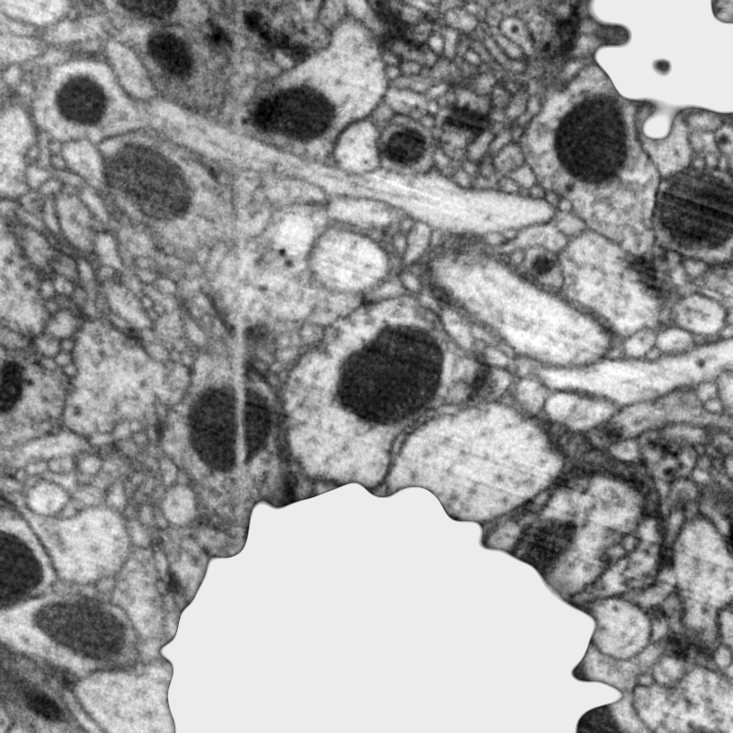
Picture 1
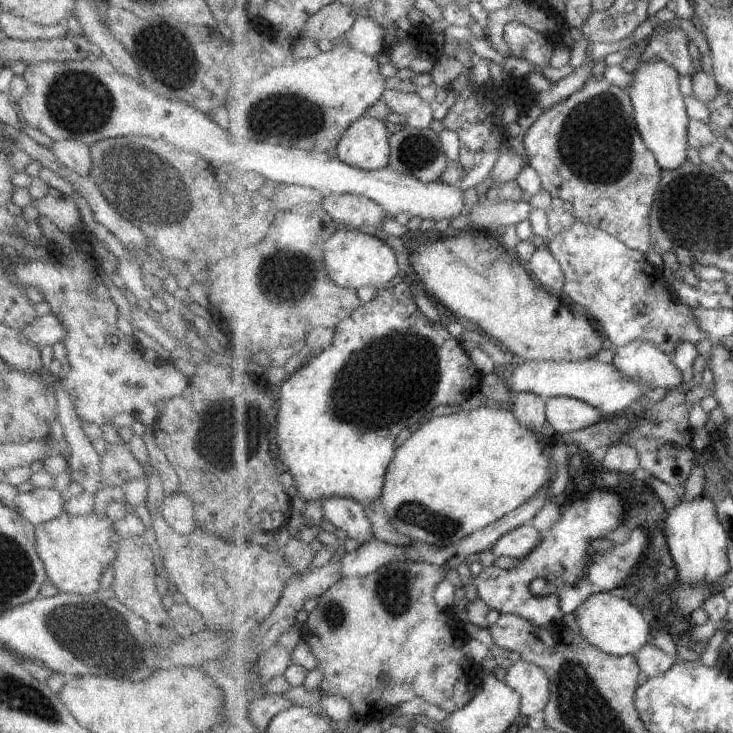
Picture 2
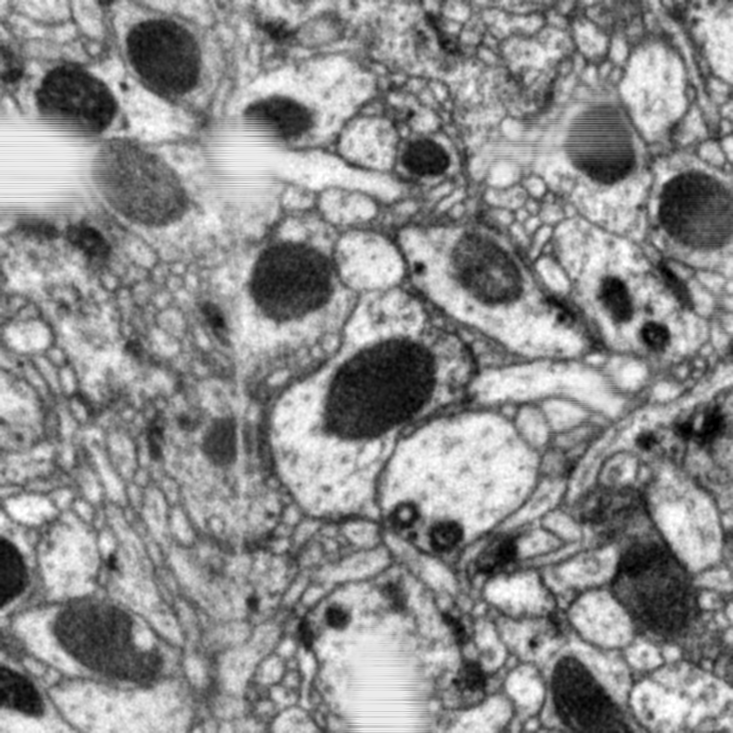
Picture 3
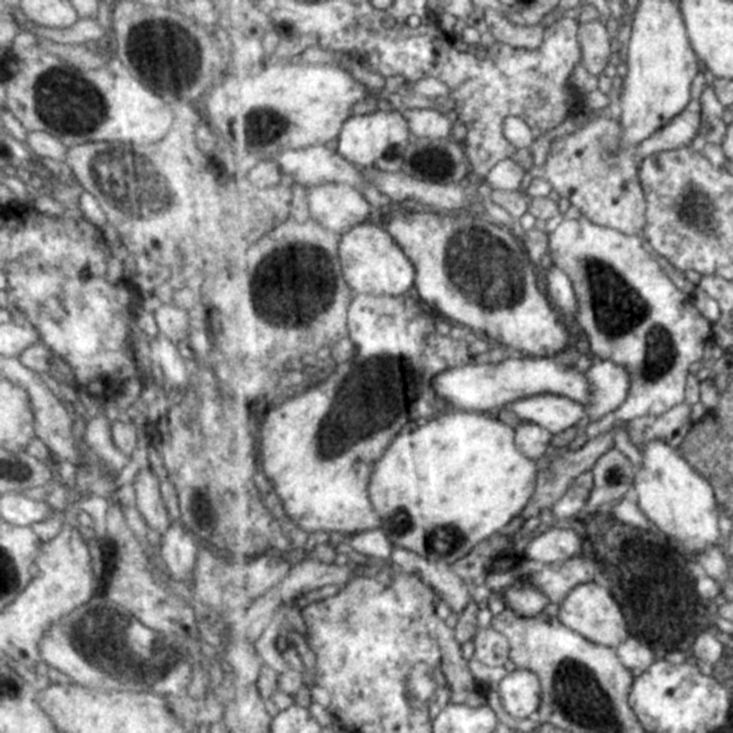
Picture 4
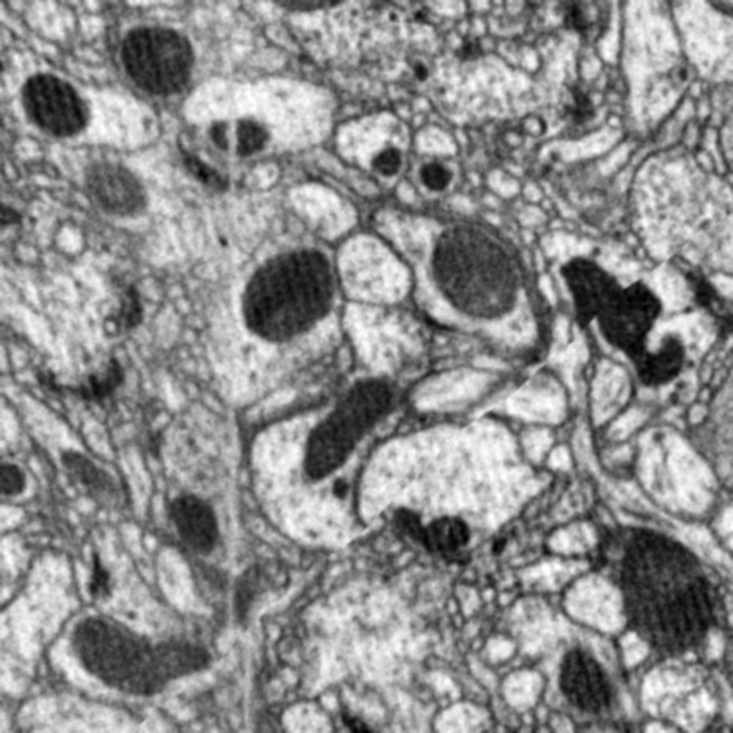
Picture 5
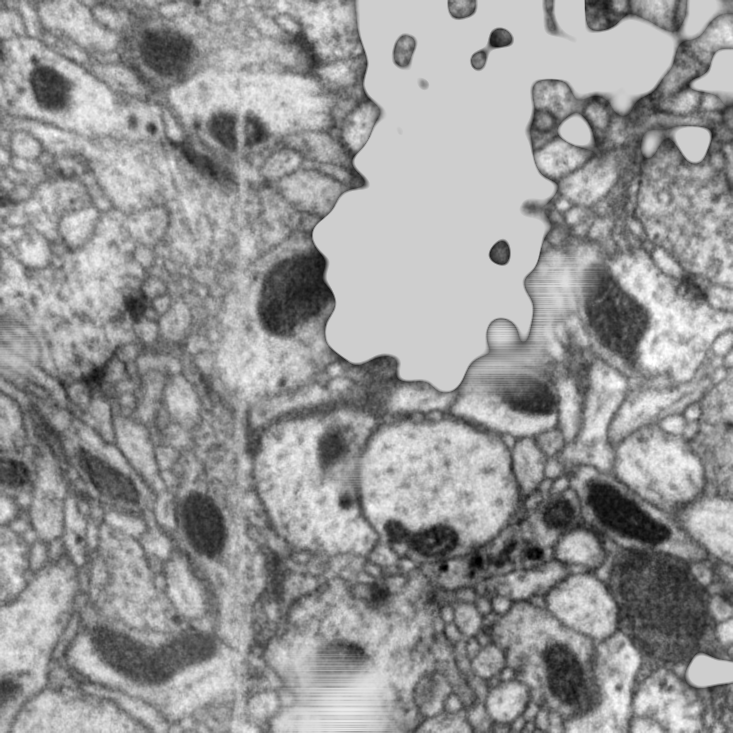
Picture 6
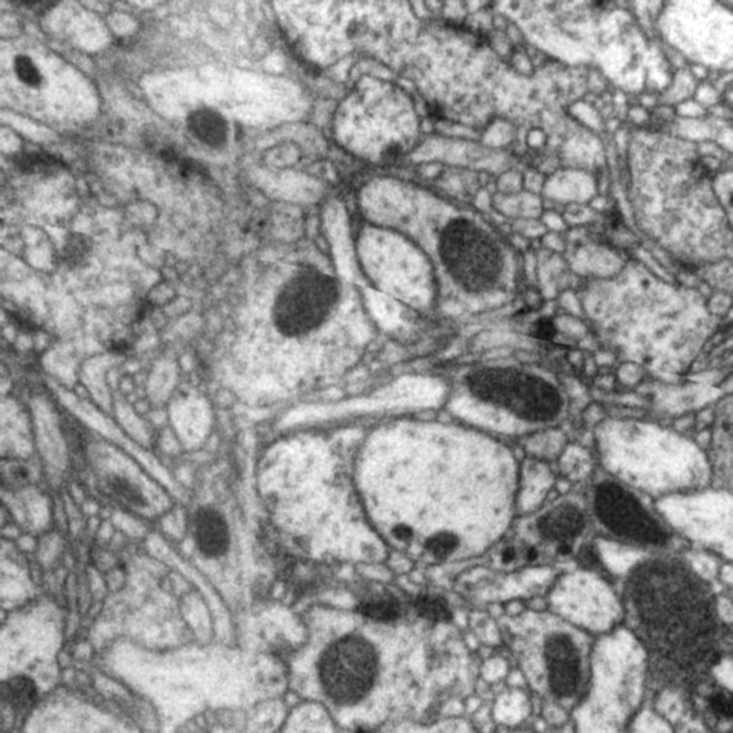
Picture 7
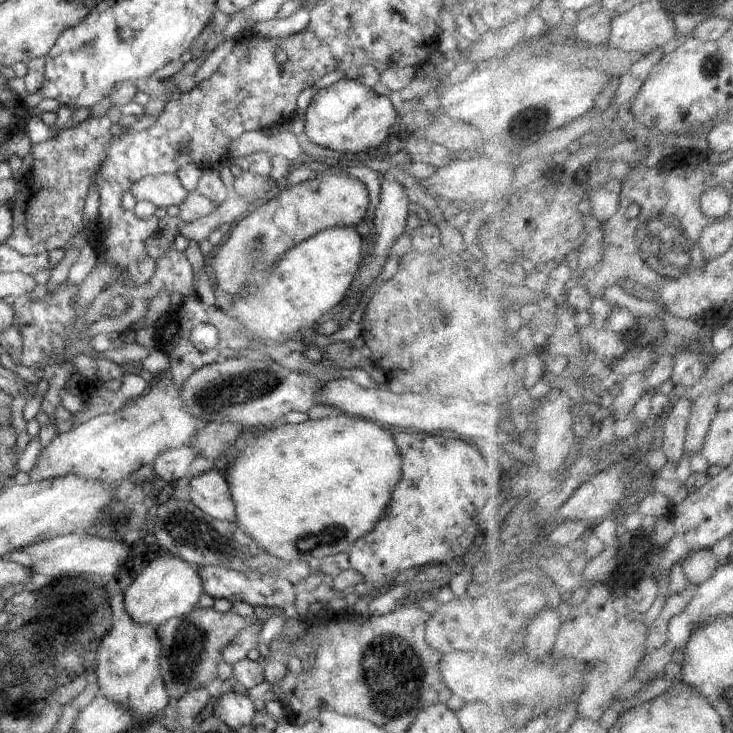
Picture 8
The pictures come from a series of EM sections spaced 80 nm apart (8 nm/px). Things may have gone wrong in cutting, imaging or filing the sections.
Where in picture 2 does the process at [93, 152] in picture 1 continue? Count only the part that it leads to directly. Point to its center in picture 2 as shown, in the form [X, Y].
[74, 155]

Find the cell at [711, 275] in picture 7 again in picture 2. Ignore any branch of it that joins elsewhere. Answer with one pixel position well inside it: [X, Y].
[704, 217]

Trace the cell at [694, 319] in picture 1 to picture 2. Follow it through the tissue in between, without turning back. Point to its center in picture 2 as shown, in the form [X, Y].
[719, 323]

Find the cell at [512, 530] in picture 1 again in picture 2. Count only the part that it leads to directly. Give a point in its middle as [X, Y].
[521, 542]

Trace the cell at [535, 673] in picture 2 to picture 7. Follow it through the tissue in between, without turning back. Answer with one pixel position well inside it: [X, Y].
[513, 708]

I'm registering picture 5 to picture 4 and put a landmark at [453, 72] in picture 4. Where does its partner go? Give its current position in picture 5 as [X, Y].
[445, 79]

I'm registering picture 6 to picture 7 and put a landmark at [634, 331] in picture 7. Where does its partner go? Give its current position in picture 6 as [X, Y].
[643, 333]

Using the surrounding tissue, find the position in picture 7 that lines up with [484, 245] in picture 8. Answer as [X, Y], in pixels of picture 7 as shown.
[239, 243]

